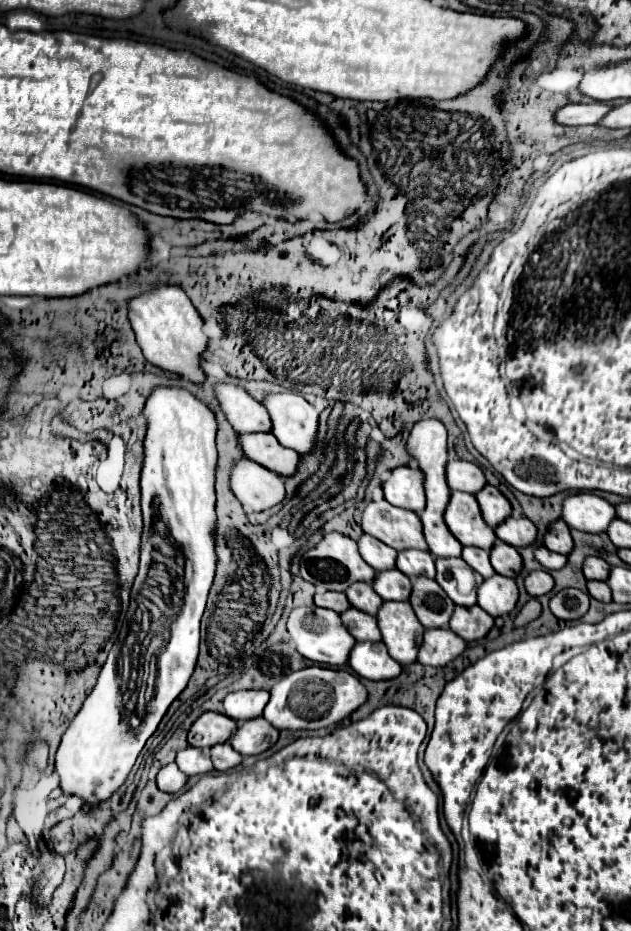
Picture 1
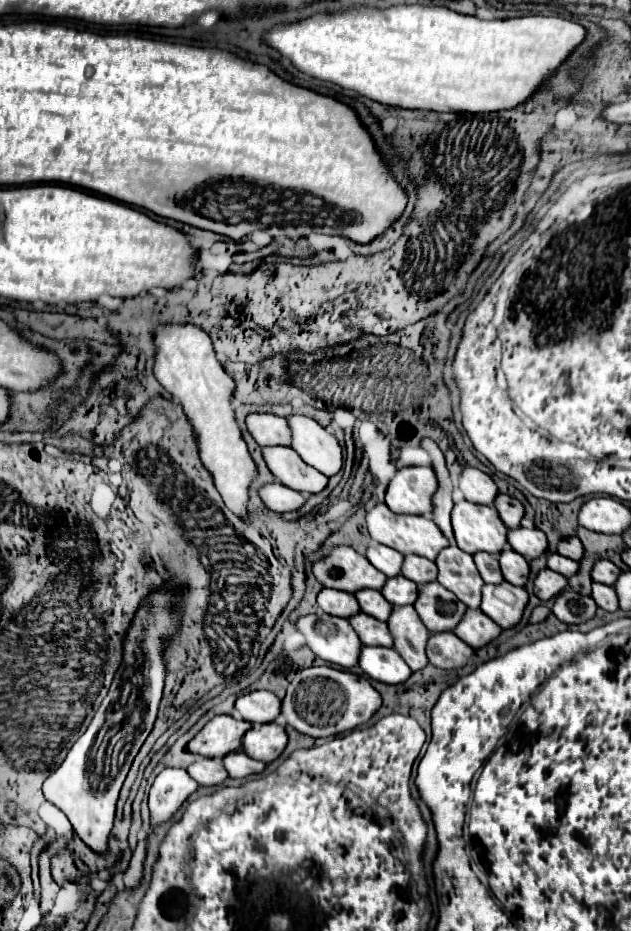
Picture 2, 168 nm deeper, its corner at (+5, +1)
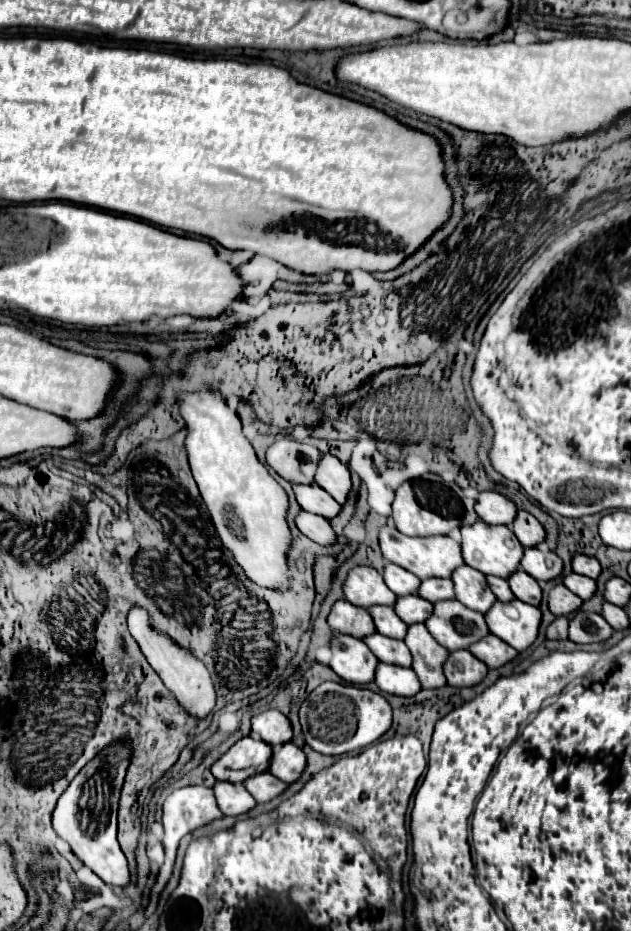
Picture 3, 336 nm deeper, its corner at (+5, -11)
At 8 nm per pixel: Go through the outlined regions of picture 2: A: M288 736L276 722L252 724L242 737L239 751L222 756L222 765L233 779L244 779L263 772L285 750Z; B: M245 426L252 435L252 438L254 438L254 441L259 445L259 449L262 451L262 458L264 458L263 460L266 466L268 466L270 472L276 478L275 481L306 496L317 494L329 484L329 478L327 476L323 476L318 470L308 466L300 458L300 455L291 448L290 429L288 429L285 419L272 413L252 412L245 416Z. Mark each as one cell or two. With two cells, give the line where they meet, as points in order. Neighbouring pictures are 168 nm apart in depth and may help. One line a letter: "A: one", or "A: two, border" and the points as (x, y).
A: two, border (239, 751), (241, 750), (254, 759), (266, 764)
B: two, border (259, 446), (278, 444), (289, 446)

